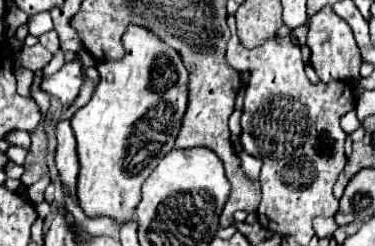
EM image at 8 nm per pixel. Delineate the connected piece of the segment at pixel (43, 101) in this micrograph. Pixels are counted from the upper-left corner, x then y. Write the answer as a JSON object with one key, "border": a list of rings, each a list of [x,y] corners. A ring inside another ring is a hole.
{"border":[[[42,70],[35,72],[30,96],[36,100],[36,103],[40,106],[42,118],[46,120],[46,116],[48,116],[48,109],[50,107],[50,95],[40,88],[42,76]]]}

